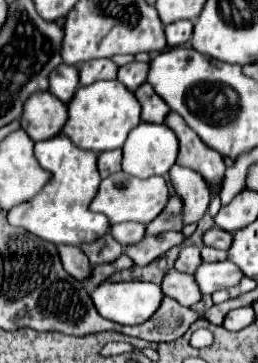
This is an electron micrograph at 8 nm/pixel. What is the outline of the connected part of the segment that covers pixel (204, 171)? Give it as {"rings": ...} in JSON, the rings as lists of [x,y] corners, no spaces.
{"rings":[[[169,112],[165,124],[179,138],[179,156],[177,156],[179,166],[199,172],[205,178],[205,182],[209,184],[209,188],[223,186],[227,166],[223,162],[221,154],[213,152],[209,146],[201,144],[201,138],[185,124],[185,120],[181,120],[181,116],[177,116],[177,112]]]}

